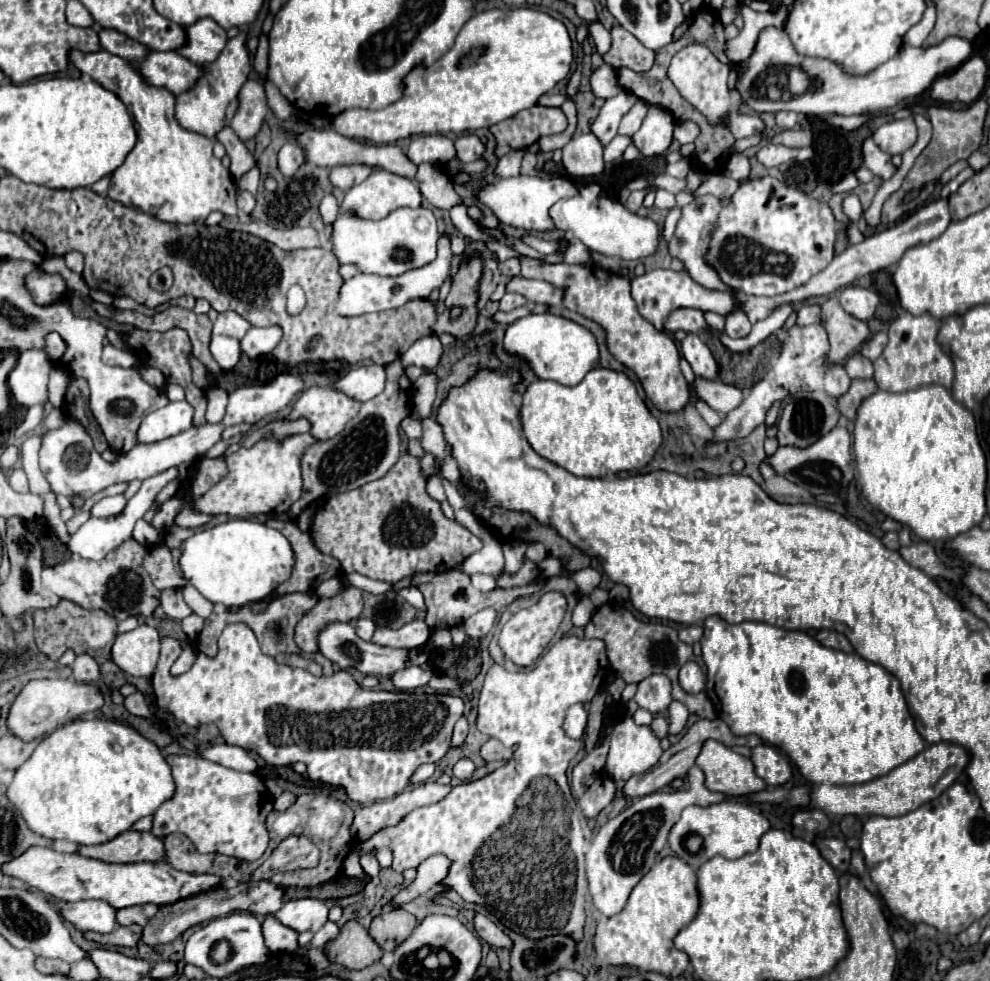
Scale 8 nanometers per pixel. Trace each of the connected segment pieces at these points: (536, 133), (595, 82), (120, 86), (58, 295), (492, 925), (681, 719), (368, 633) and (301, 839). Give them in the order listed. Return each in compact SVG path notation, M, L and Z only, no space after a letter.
M534 104L508 120L494 124L490 130L498 140L496 156L504 156L508 150L524 150L546 134L556 134L566 128L566 118L560 108L548 108Z
M610 64L598 66L590 76L590 84L592 84L592 92L596 94L596 98L606 98L606 100L616 96L622 90L616 78L616 70Z
M70 50L68 56L80 72L114 92L126 104L138 134L136 146L126 156L124 164L110 176L108 196L112 200L140 208L170 224L192 224L214 210L220 210L226 216L234 216L238 212L234 180L222 162L214 158L212 140L184 130L178 124L174 116L176 96L170 90L146 84L140 70L106 50L88 54Z
M36 270L28 276L28 290L34 296L36 304L52 304L66 296L66 282L60 276L46 274L42 270Z
M484 914L474 916L474 930L476 934L488 942L494 948L512 948L512 940L504 934L501 926L497 925L492 919Z
M672 700L672 704L668 706L668 714L670 714L670 734L678 734L688 720L688 708L682 702Z
M356 618L356 620L352 620L352 624L354 624L354 628L356 628L356 634L358 634L362 640L370 640L370 638L372 638L374 628L376 628L374 620L370 620L370 618Z
M288 836L282 840L272 856L254 872L254 880L266 880L278 872L298 870L298 868L314 868L320 862L318 846L306 836Z

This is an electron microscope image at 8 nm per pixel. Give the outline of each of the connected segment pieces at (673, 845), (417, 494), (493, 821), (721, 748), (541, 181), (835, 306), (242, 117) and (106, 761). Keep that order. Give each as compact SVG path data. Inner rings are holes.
M722 800L710 806L688 806L682 810L680 820L672 826L668 846L678 858L682 858L696 870L712 856L724 856L734 860L742 858L748 852L756 852L760 836L768 828L770 824L762 814L736 800Z
M404 454L392 466L392 470L376 480L368 482L356 490L348 490L344 494L336 494L328 498L328 502L314 514L312 522L312 538L320 552L334 556L340 560L342 570L346 574L358 572L362 576L384 580L384 582L398 582L406 576L414 576L418 572L444 572L454 568L458 562L466 560L470 554L482 550L482 540L476 538L466 528L458 526L456 522L448 520L440 508L440 502L428 496L426 492L428 478L422 472L420 458Z
M573 635L560 638L546 654L540 656L538 664L530 672L508 672L504 666L494 664L488 670L480 692L476 724L488 740L495 738L512 750L512 758L480 780L454 786L444 800L426 808L416 808L406 814L398 824L378 830L368 840L358 842L354 846L354 852L362 856L374 854L380 848L390 848L394 854L392 870L396 872L416 868L432 854L448 854L448 858L452 858L452 870L444 884L456 890L466 902L486 906L486 910L494 914L506 928L530 940L564 934L574 938L574 942L580 942L584 936L584 896L588 888L584 872L586 838L582 834L576 798L570 792L566 770L582 744L580 740L568 738L564 732L564 710L572 702L592 700L608 672L610 664L604 642ZM528 806L538 808L534 808L534 814L528 814Z
M708 740L704 742L696 764L706 774L706 788L724 796L746 796L766 788L766 782L756 776L752 760L736 754L728 746Z
M514 176L514 178L500 178L496 182L488 182L480 188L478 198L482 204L486 204L500 222L514 226L514 228L524 228L528 232L548 232L554 230L554 224L548 216L548 208L564 198L574 194L574 184L568 178L540 178L540 176Z
M828 298L822 304L822 326L830 338L826 364L842 364L846 358L856 354L870 336L868 322L846 314L836 298Z
M248 80L240 88L238 98L240 98L240 108L230 122L230 128L240 136L240 140L250 140L260 132L260 126L268 112L266 92L262 82Z
M76 720L76 722L70 722L70 724L56 728L52 734L42 736L42 740L36 746L36 750L32 752L32 756L16 770L16 776L14 776L12 784L8 786L8 800L20 810L22 818L26 820L26 824L32 832L36 832L44 838L50 838L50 840L64 838L64 840L70 840L76 844L102 844L102 842L116 838L118 834L130 830L130 826L136 820L140 820L144 816L152 816L162 802L172 798L172 794L174 794L174 780L170 774L170 766L166 764L164 756L160 754L160 748L154 742L150 742L148 738L144 738L140 732L136 732L132 726L126 726L120 722L106 722L106 720Z

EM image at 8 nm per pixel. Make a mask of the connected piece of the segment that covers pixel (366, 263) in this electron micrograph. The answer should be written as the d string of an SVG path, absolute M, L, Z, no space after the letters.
M398 208L382 220L362 220L354 214L340 212L332 230L332 252L340 264L356 264L366 274L400 276L408 270L422 268L436 260L436 242L440 234L436 218L428 208Z

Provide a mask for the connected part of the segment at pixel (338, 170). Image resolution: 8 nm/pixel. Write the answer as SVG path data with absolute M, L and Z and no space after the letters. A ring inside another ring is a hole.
M356 164L356 166L336 166L332 168L330 172L330 182L340 188L340 190L348 190L350 186L354 184L360 184L362 180L366 180L370 176L374 168L368 168L368 166L362 166L362 164Z

